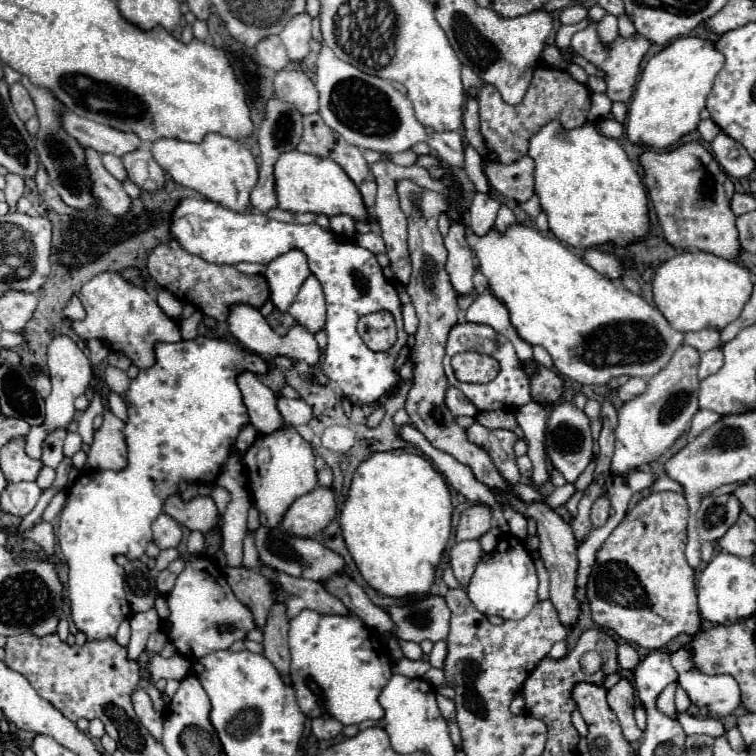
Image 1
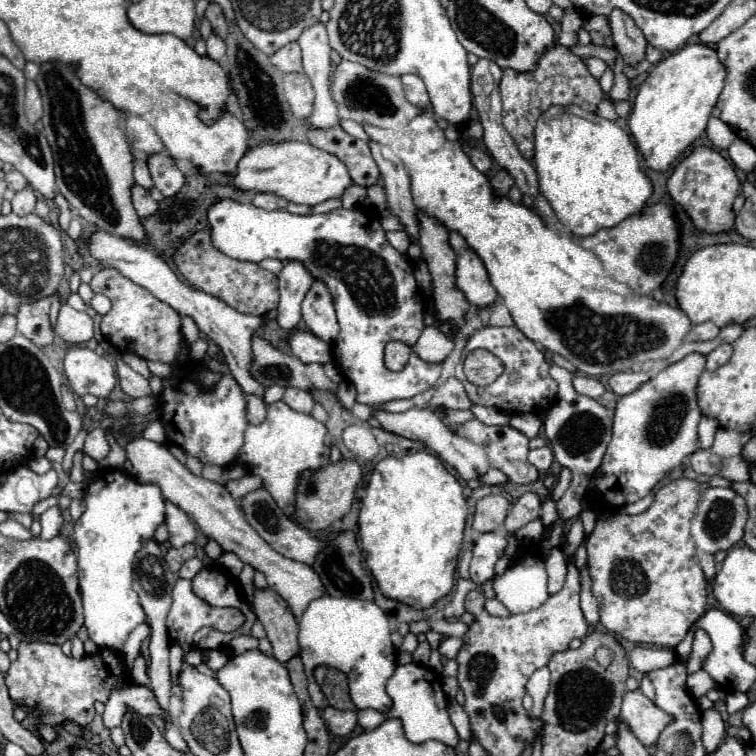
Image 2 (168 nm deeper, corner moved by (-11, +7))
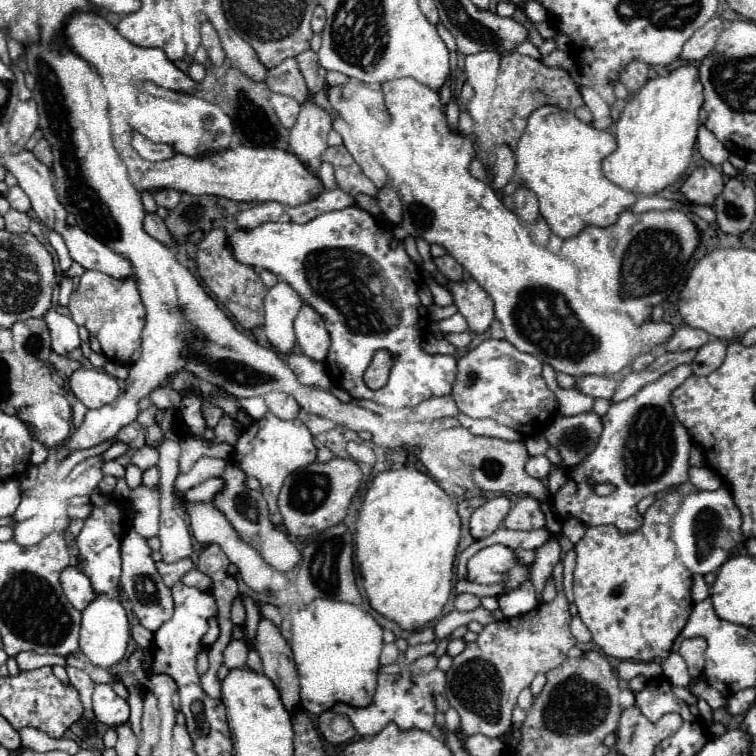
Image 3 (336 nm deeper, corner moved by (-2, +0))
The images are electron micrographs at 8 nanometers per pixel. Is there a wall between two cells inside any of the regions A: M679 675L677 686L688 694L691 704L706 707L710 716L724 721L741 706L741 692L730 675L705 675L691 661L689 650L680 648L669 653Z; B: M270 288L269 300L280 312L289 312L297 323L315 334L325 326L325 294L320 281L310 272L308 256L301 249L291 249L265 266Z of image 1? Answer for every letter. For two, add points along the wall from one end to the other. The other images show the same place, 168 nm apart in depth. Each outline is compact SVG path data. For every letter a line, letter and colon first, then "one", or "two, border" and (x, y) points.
A: one
B: two, border (311, 274), (299, 286), (289, 304), (289, 311)

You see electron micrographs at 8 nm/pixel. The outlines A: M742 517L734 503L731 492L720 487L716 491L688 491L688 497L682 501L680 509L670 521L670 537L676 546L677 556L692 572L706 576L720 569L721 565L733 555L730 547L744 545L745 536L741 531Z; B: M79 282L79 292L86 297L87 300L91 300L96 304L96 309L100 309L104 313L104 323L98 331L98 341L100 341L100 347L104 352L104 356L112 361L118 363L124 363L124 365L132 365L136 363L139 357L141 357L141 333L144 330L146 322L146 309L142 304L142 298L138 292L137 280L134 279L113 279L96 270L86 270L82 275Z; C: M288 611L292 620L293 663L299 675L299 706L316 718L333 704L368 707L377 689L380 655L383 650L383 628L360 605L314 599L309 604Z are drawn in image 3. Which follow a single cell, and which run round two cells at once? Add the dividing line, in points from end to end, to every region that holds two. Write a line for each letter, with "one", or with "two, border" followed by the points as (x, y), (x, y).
A: one
B: one
C: one

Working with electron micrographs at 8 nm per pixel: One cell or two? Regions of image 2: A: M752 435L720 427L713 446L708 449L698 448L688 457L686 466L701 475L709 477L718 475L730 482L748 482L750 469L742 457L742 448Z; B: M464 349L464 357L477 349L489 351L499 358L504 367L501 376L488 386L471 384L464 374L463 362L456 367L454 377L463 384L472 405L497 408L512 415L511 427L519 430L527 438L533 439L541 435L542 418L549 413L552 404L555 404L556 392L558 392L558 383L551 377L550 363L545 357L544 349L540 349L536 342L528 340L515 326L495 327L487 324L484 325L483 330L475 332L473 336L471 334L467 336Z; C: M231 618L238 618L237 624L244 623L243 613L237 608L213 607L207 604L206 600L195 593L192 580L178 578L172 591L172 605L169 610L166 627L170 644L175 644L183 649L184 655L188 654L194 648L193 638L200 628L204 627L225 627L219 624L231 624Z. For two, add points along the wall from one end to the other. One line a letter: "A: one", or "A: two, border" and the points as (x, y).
A: one
B: two, border (512, 415), (516, 413), (536, 413), (541, 418)
C: one

